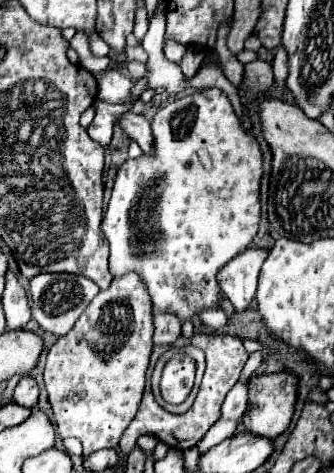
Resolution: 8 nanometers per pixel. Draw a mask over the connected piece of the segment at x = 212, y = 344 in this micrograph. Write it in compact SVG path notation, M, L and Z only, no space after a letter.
M193 334L189 340L189 344L201 348L207 354L207 372L203 376L203 382L199 386L197 398L193 402L193 406L185 412L185 414L171 414L165 408L161 408L151 392L151 372L157 364L157 358L163 354L163 348L155 348L151 354L151 364L147 370L147 384L145 384L145 394L143 394L143 402L139 408L139 414L135 416L135 420L131 422L131 426L125 430L121 442L119 442L119 450L123 454L129 454L131 446L135 446L137 438L143 434L151 434L157 436L163 444L167 444L169 448L175 450L187 450L193 448L203 436L205 432L219 420L219 410L223 404L223 398L227 396L227 392L235 386L235 382L239 380L239 374L243 370L245 360L249 358L249 354L243 348L243 342L235 336L227 336L227 334Z

